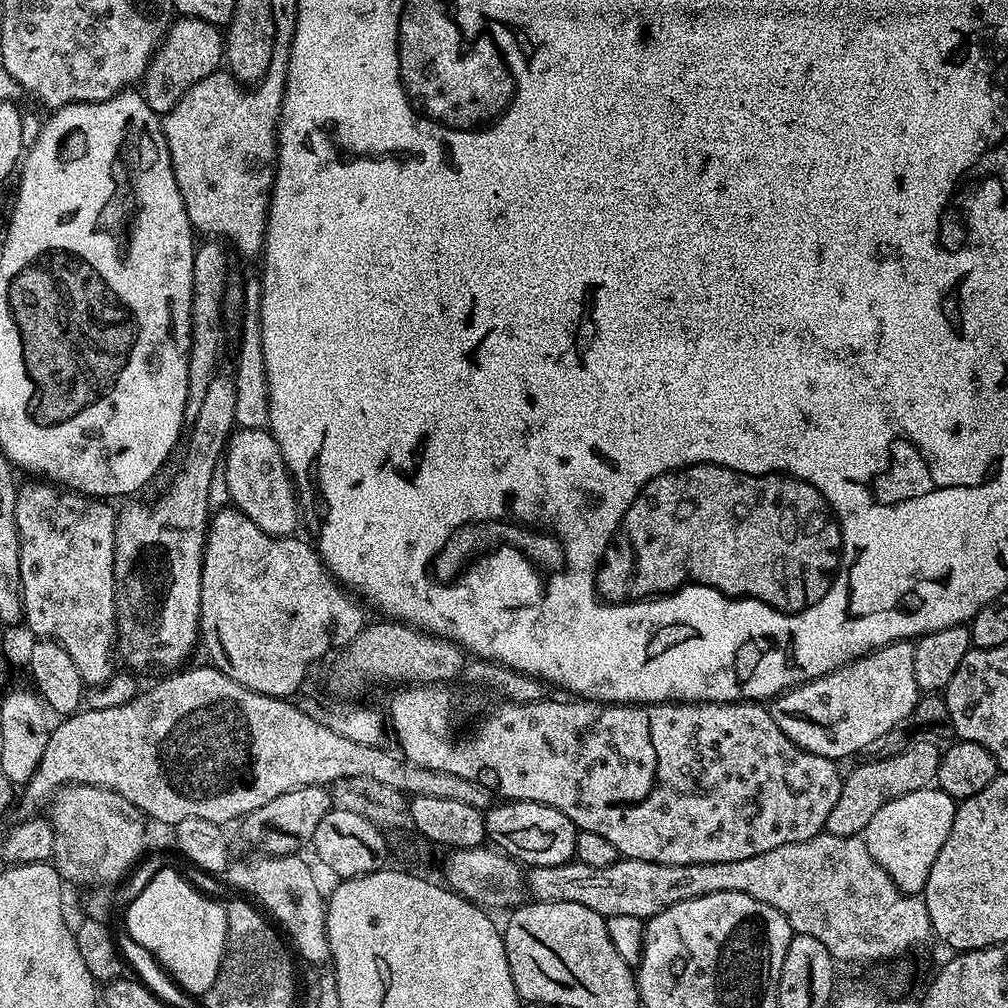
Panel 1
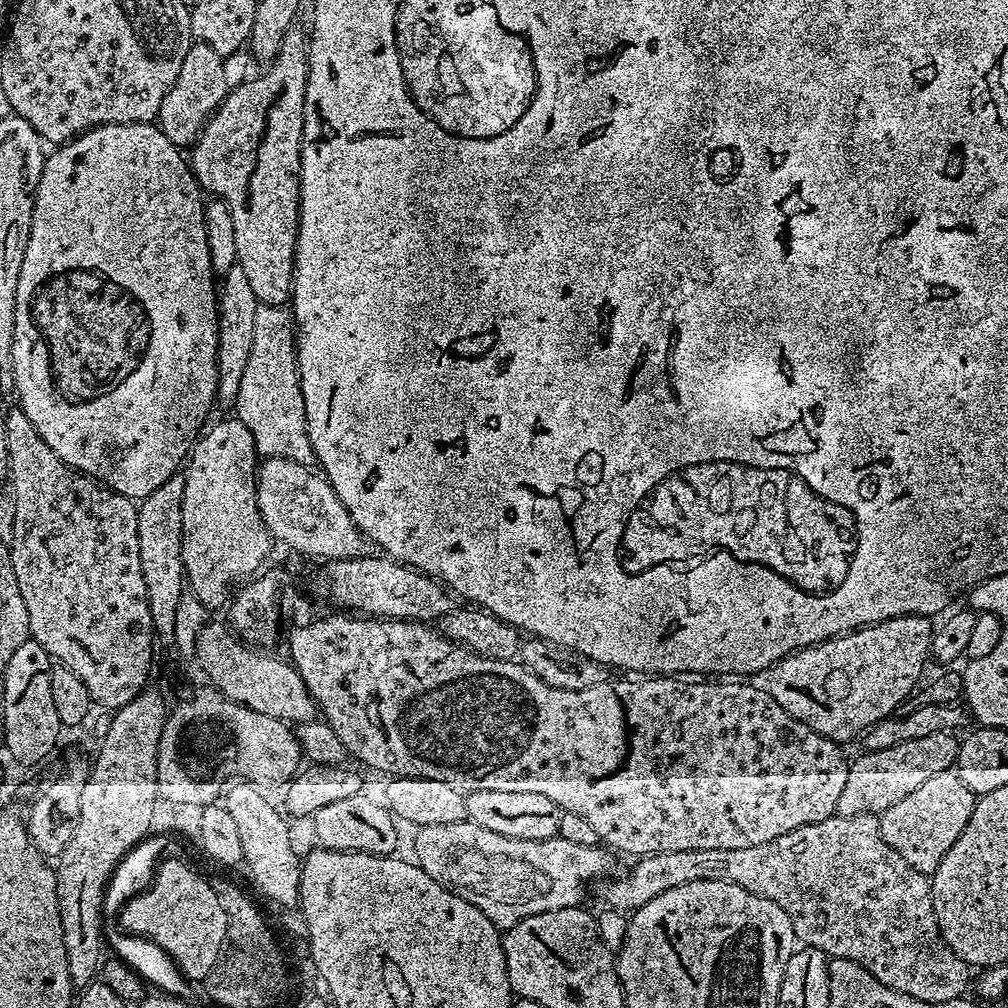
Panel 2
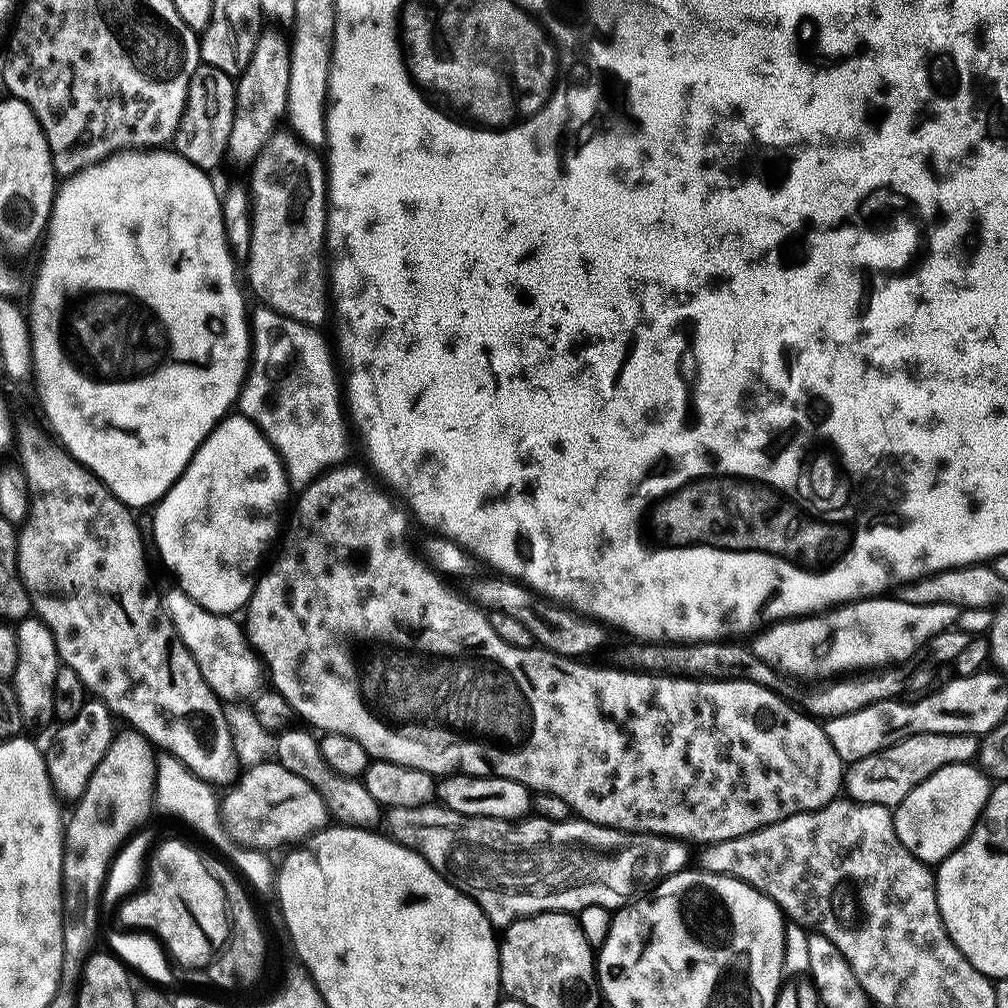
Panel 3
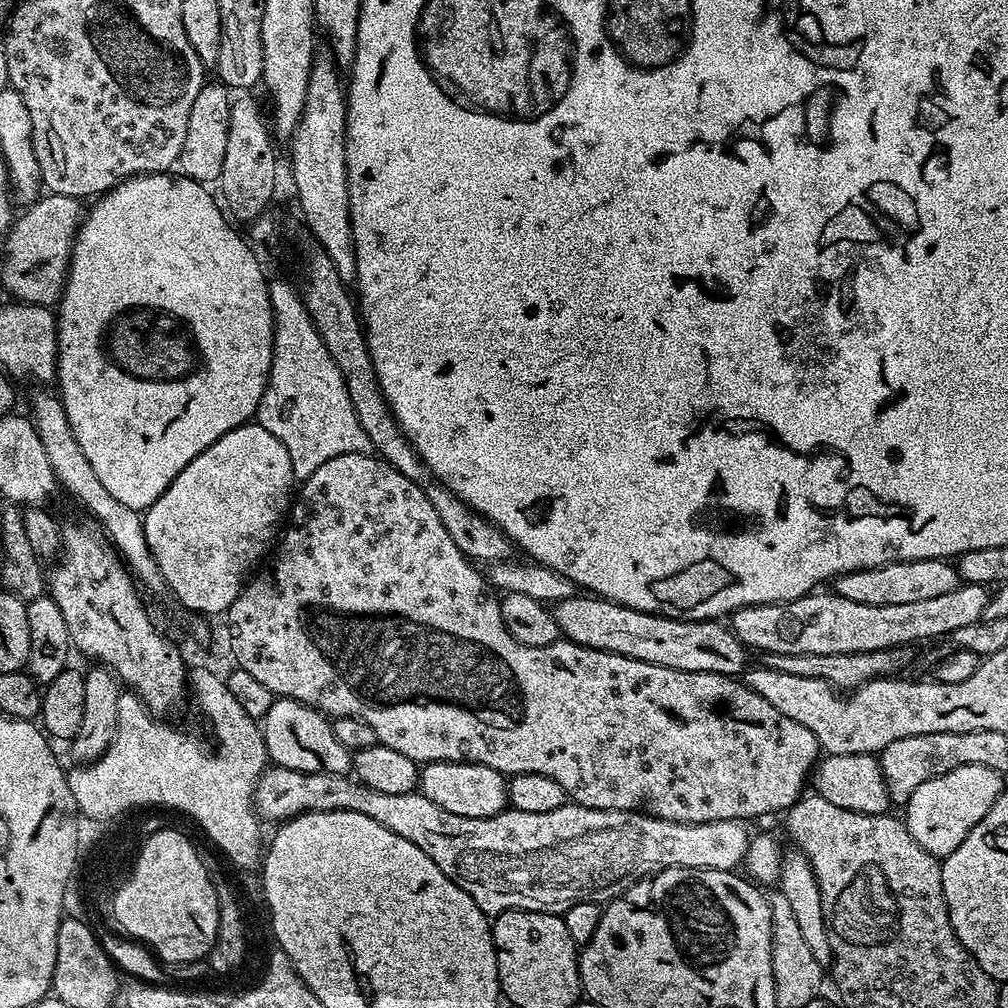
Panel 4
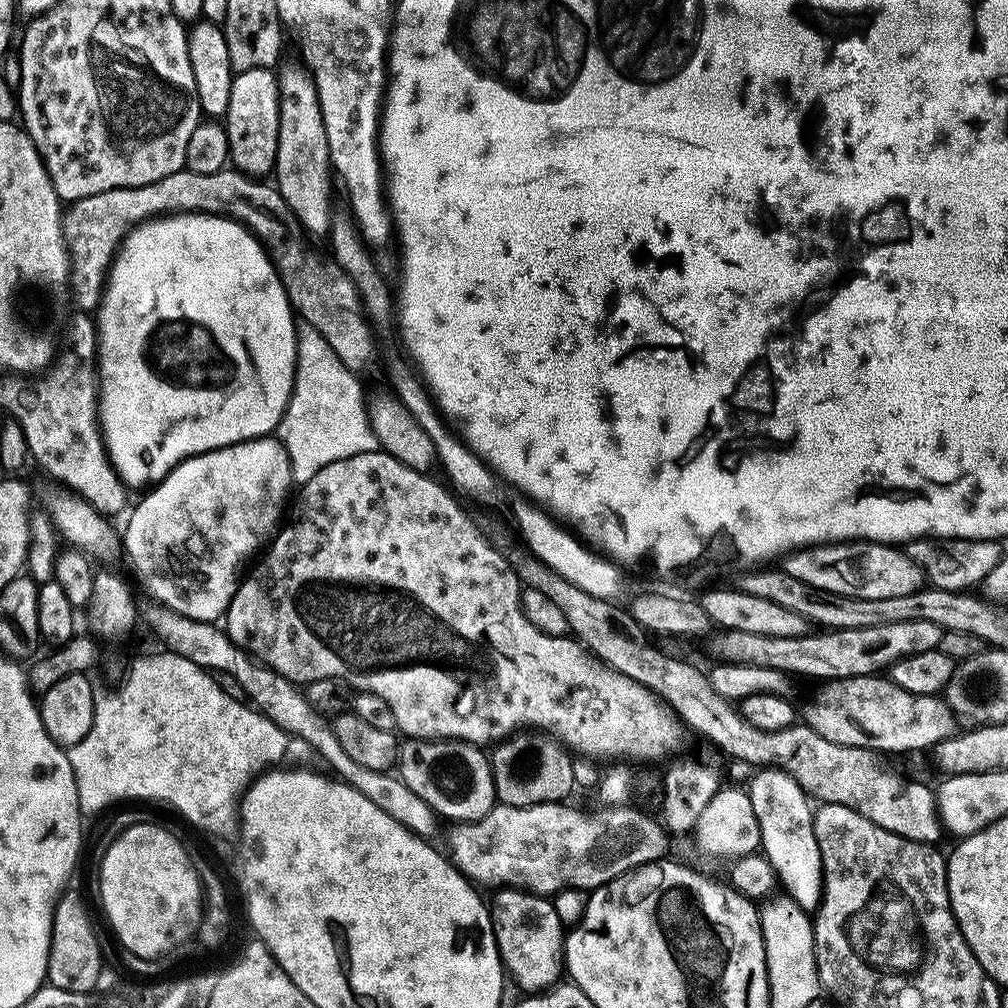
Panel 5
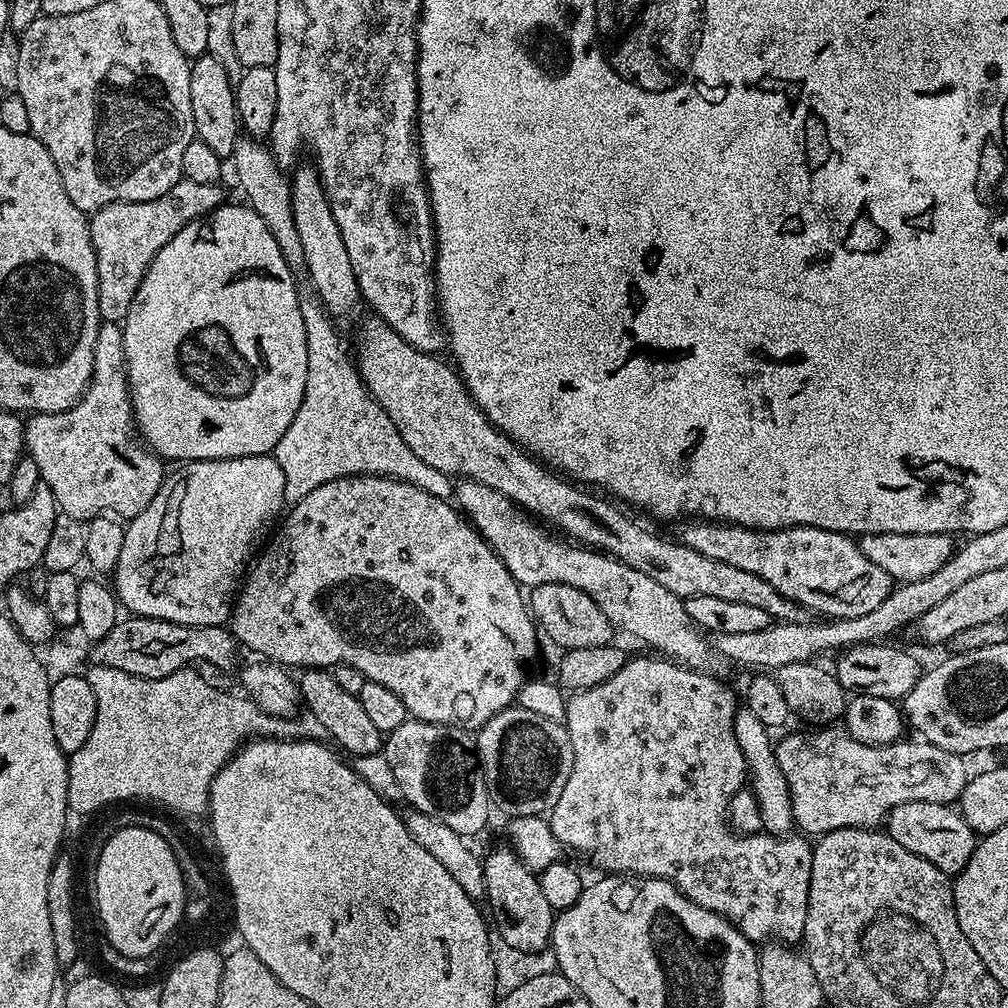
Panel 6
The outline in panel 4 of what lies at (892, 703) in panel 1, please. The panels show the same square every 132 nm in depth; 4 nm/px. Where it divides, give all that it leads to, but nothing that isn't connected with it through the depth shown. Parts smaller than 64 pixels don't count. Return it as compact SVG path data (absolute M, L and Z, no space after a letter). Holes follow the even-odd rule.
M964 584L959 588L950 590L950 594L941 594L938 598L925 598L923 602L906 602L906 606L866 606L865 604L859 604L858 602L850 602L850 598L842 598L833 594L828 590L817 590L807 596L798 598L797 600L791 600L785 604L759 604L758 606L746 606L745 608L739 608L736 612L731 613L730 627L732 632L736 635L740 641L745 644L749 649L757 648L758 651L764 652L764 654L774 655L846 655L854 654L855 652L872 652L882 651L884 649L896 648L900 645L915 645L916 640L928 640L933 638L944 638L952 632L958 630L959 627L966 626L967 624L978 623L984 619L984 611L988 605L988 599L990 592L983 584Z

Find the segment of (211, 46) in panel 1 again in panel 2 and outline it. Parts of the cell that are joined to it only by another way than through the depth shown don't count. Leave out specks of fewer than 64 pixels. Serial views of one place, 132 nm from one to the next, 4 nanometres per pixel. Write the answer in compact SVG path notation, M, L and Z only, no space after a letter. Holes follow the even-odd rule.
M194 42L182 62L182 70L178 70L178 78L174 78L174 86L166 90L166 98L162 98L158 127L170 142L177 146L195 144L197 136L203 130L205 122L212 117L230 91L228 72L224 69L225 57L220 56L210 46Z

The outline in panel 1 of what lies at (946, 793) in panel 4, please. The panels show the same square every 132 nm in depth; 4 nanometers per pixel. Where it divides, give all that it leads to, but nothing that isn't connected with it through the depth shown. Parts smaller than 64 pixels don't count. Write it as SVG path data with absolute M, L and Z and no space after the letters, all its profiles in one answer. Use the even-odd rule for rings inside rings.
M929 786L922 790L914 790L902 794L902 798L894 798L894 802L886 802L874 818L865 826L862 838L866 842L866 850L870 850L870 858L886 870L886 874L905 894L923 893L926 878L930 878L930 866L934 866L934 858L938 858L938 850L942 850L942 842L946 842L950 834L950 826L954 826L954 814L957 801L952 799L941 788Z

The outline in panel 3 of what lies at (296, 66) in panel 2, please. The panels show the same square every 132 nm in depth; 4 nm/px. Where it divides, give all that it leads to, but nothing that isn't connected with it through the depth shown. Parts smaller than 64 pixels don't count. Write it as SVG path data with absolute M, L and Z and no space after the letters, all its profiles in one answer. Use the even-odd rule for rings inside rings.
M276 130L251 165L250 211L252 233L246 261L246 284L259 303L291 320L320 326L330 316L330 284L326 279L326 233L328 230L328 193L326 164L315 156L292 130Z

